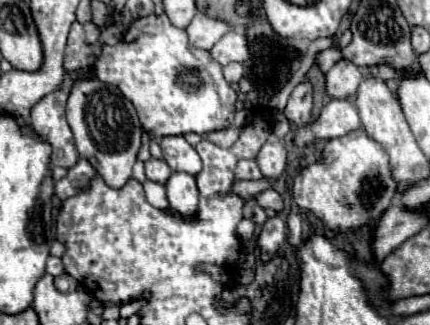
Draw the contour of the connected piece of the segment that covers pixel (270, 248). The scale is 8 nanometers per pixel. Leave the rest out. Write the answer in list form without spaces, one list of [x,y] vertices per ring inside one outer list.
[[[278,216],[268,218],[264,222],[260,238],[258,238],[258,246],[262,250],[262,258],[274,256],[284,240],[286,240],[286,224],[284,224],[284,220],[280,220]]]

